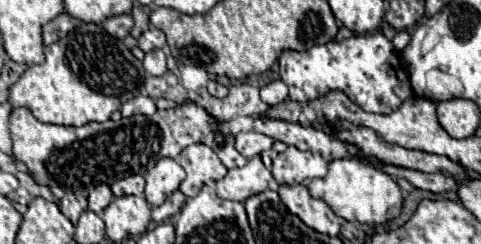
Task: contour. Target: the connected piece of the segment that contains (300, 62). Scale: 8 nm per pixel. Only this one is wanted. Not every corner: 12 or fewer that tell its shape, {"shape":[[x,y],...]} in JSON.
{"shape":[[382,33],[282,51],[292,101],[344,91],[372,113],[410,95]]}

